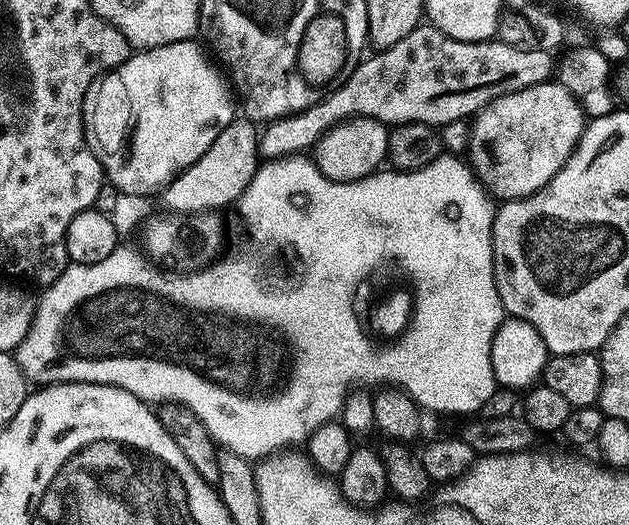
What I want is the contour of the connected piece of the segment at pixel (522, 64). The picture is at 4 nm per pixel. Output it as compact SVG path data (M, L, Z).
M418 24L411 32L407 32L407 36L403 36L403 40L399 40L399 44L388 46L385 50L377 50L370 53L368 56L362 57L361 62L350 72L349 77L341 83L340 86L333 87L325 97L320 98L315 104L311 104L305 110L300 110L297 114L288 114L286 118L276 118L273 122L268 123L260 131L259 137L256 140L260 157L265 160L274 158L288 158L290 156L300 155L308 148L316 147L318 140L330 130L332 126L337 126L340 122L346 122L348 118L373 118L377 122L386 124L400 124L403 122L425 122L429 126L438 128L445 126L451 120L459 120L460 118L468 119L470 116L476 115L477 111L482 110L488 102L493 99L510 94L511 92L519 92L523 88L531 88L540 82L550 81L555 74L555 62L553 66L554 55L550 52L527 52L523 48L511 48L511 44L500 40L490 40L485 42L464 42L463 40L452 39L451 36L445 35L443 32L436 29L430 24Z

